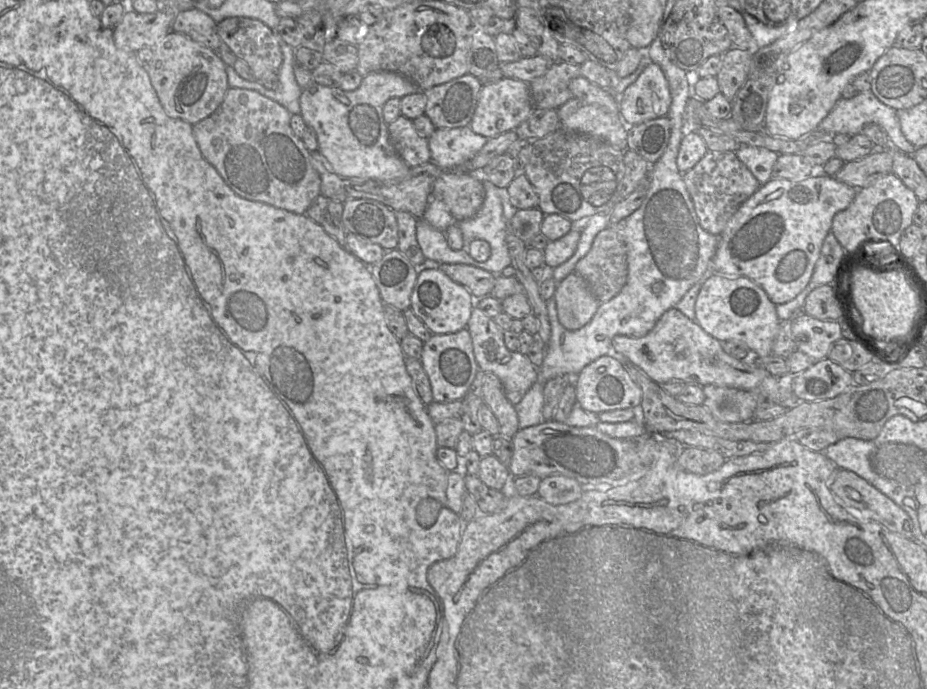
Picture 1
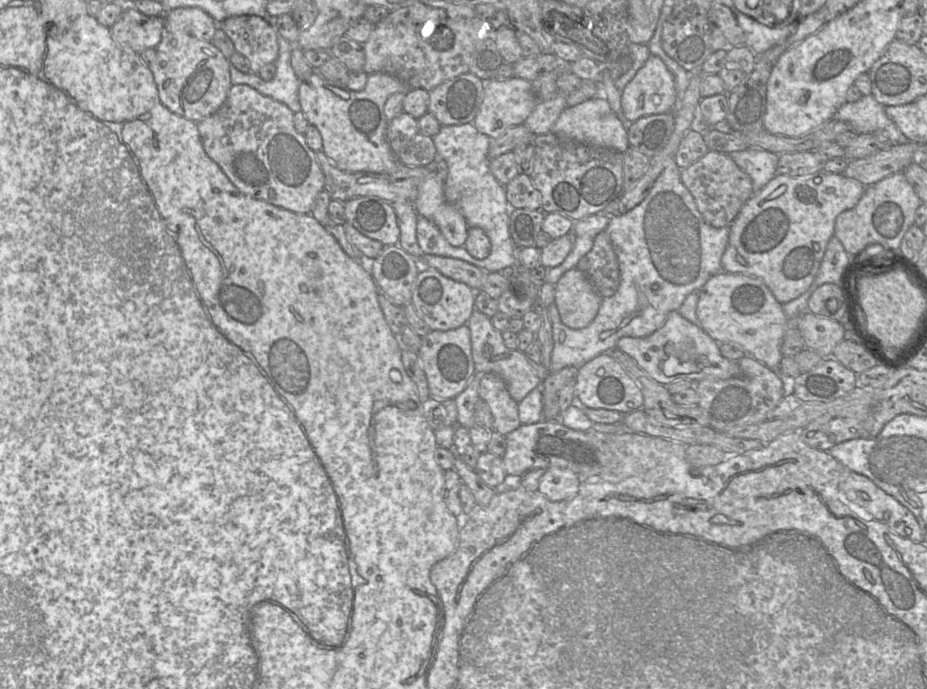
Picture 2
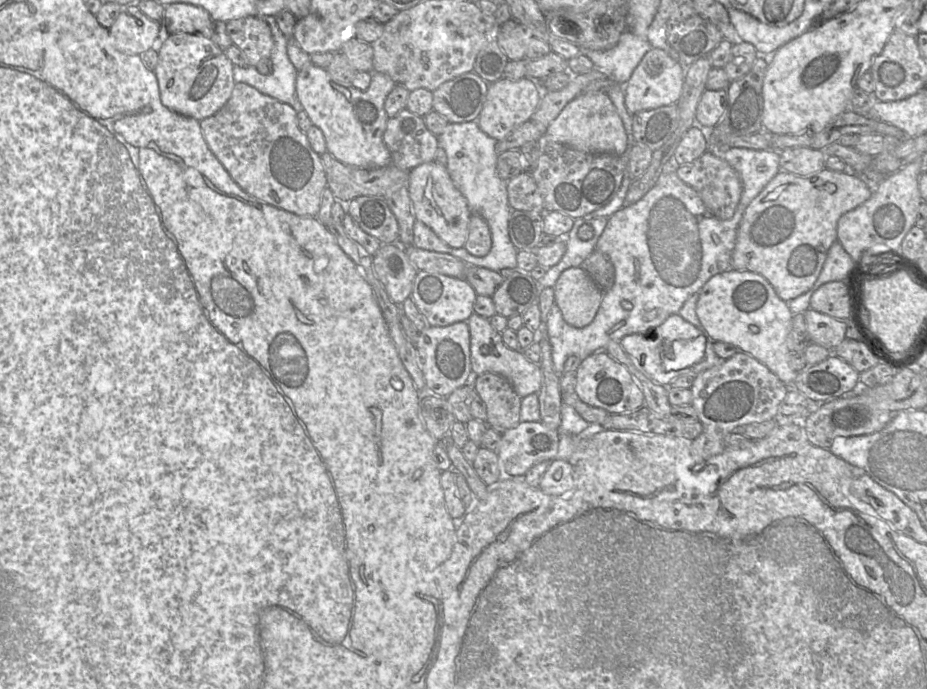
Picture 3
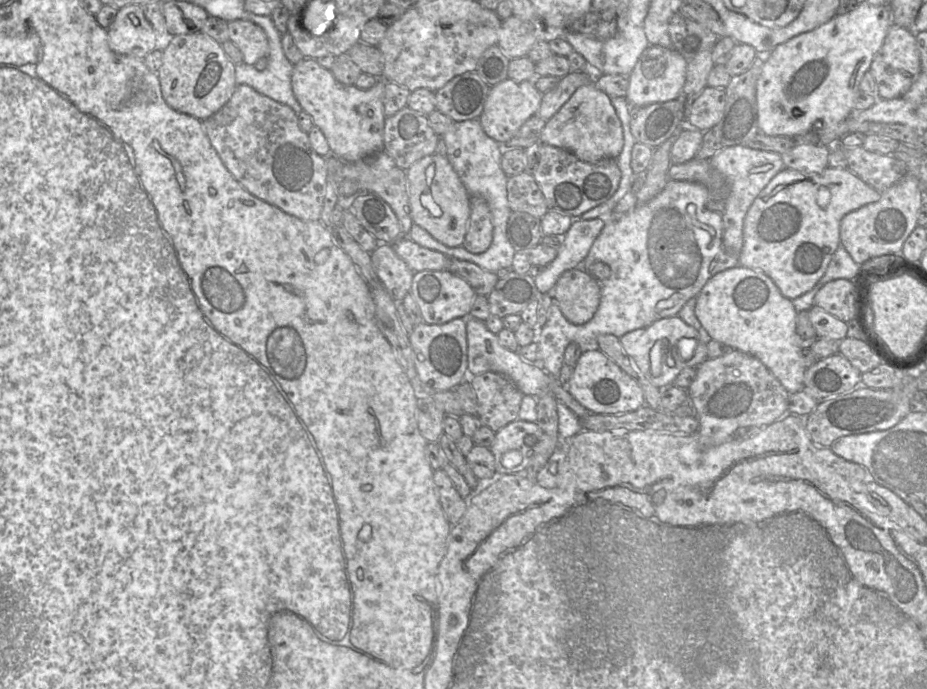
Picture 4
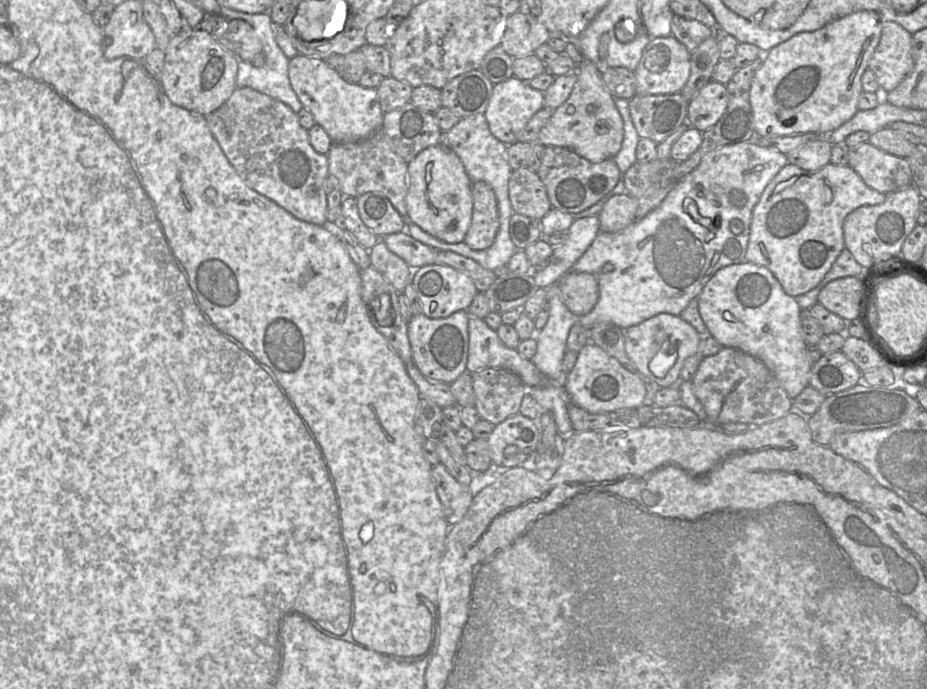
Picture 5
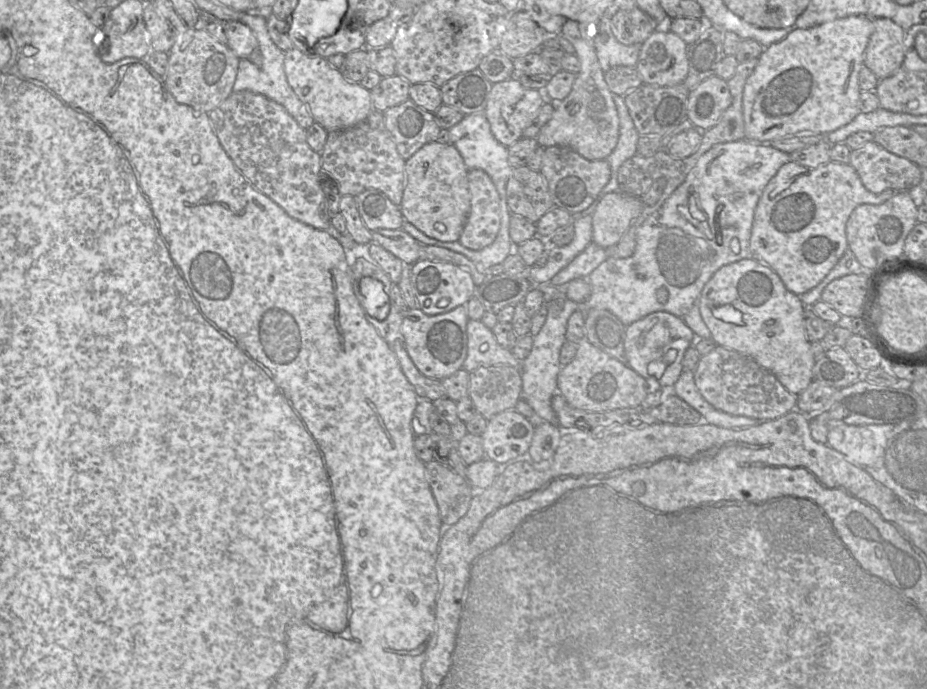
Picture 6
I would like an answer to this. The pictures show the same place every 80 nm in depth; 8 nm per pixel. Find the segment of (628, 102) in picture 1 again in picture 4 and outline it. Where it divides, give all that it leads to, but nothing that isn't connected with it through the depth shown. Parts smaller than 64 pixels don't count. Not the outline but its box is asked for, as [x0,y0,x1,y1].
[626,45,688,106]

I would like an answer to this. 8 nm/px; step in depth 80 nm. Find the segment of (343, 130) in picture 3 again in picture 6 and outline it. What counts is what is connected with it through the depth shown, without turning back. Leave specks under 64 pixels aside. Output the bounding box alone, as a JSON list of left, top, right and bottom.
[284,47,373,132]

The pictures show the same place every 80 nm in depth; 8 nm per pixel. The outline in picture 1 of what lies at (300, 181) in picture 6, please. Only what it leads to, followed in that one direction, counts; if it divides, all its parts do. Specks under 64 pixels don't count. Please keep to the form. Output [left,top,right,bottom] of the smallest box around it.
[193,87,321,214]

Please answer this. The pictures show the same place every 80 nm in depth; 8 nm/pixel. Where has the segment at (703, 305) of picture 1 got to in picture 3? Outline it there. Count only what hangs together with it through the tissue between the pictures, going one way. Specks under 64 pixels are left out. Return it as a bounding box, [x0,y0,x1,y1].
[696,268,798,387]

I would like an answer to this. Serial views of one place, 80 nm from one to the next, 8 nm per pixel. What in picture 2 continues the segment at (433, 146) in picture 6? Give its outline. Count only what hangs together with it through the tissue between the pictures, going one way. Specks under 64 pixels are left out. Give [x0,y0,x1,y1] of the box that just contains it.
[413,168,469,247]

